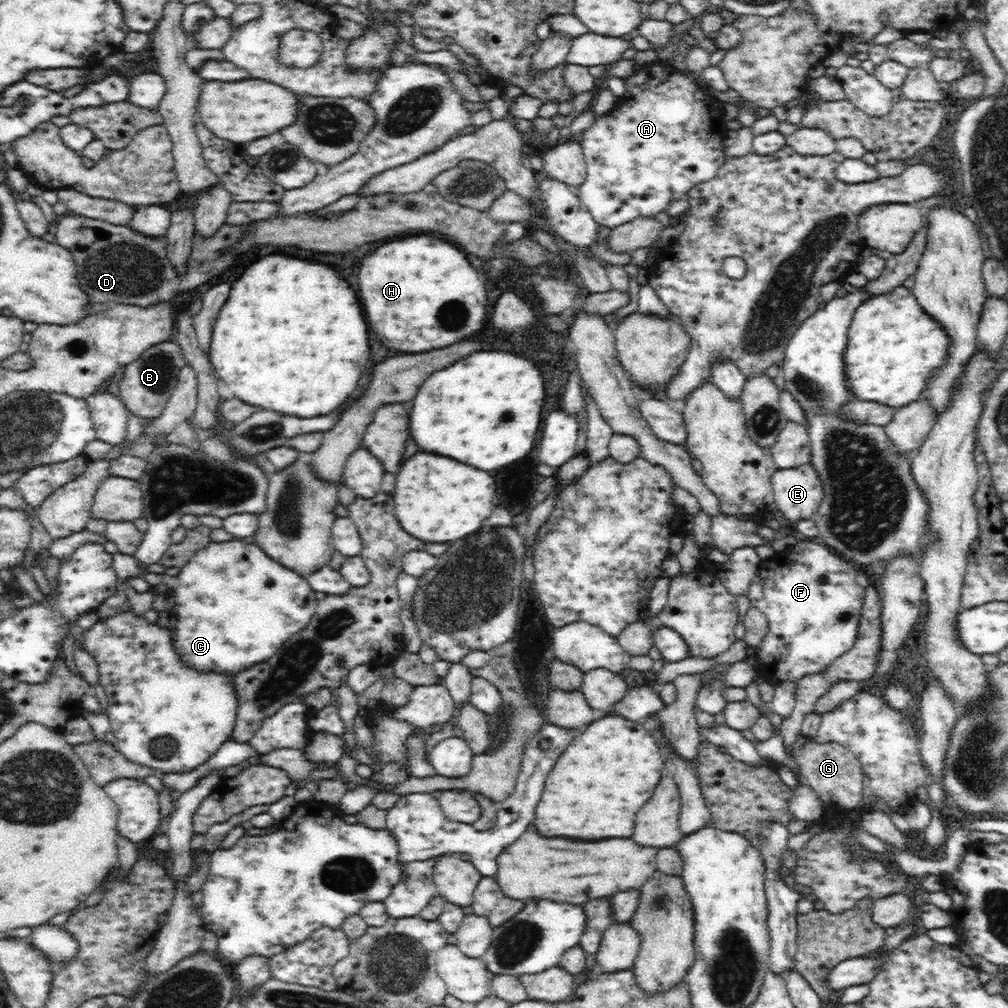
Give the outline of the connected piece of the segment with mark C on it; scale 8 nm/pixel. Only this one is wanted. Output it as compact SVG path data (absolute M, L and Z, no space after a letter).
M242 539L210 542L206 548L196 551L181 567L177 576L163 574L162 580L175 591L173 610L176 625L172 640L180 659L198 671L232 673L267 661L288 640L313 620L318 599L307 577L272 560L258 545Z

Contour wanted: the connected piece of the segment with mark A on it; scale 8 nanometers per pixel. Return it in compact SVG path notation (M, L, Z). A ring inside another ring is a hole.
M657 60L650 64L640 65L640 68L631 77L624 79L624 82L625 93L618 100L620 107L612 110L606 116L598 117L593 122L593 125L584 131L581 136L579 143L587 162L587 175L584 182L574 189L578 197L580 197L582 204L590 211L597 224L607 226L611 229L626 224L638 217L654 217L658 212L665 212L670 201L686 198L687 192L691 188L694 188L696 184L714 178L719 168L727 159L723 143L725 127L723 125L722 114L720 113L722 102L710 92L707 92L706 89L692 81L689 75Z

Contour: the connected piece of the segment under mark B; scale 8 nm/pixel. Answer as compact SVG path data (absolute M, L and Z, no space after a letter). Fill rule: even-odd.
M170 340L155 344L144 351L134 362L127 364L122 370L122 378L119 386L119 396L130 414L139 418L154 419L160 416L176 388L180 370L186 364L182 347L177 342Z

